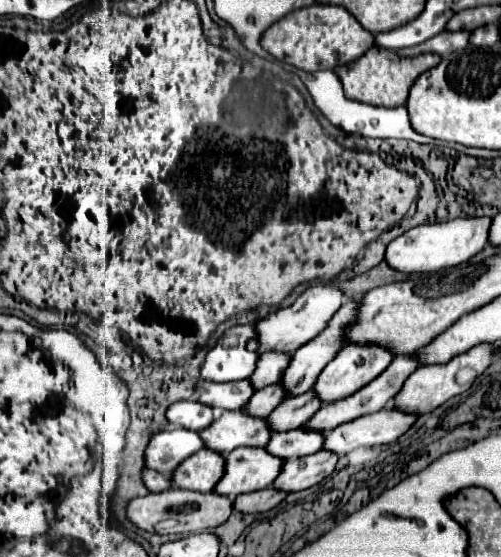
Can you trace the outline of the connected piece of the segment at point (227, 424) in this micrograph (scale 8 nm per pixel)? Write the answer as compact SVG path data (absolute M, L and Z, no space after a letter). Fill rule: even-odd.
M225 411L199 435L207 449L225 455L243 445L265 447L271 437L271 431L263 419L245 417L241 411Z

